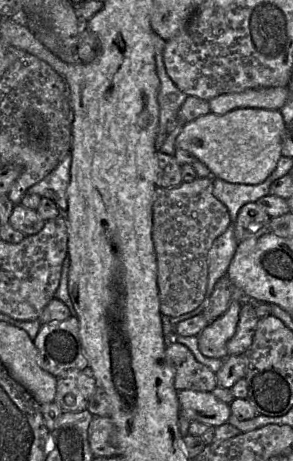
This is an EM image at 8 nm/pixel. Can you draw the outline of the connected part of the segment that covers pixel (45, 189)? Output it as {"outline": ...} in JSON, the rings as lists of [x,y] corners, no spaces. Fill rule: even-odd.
{"outline":[[[67,154],[64,159],[41,181],[31,186],[26,193],[35,193],[51,199],[60,210],[68,207],[67,189],[70,182],[72,156]]]}

